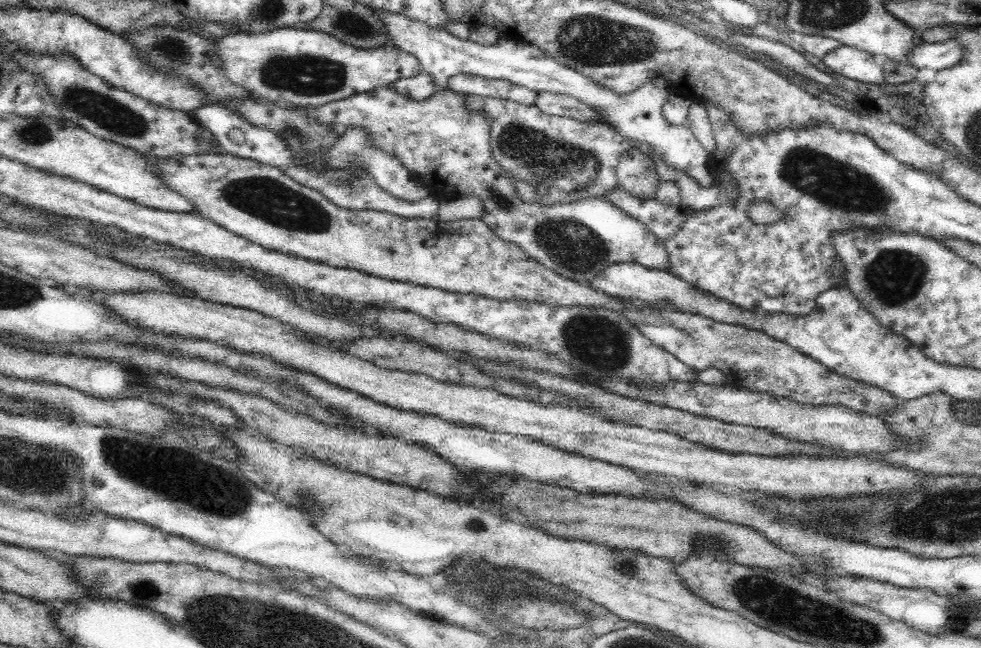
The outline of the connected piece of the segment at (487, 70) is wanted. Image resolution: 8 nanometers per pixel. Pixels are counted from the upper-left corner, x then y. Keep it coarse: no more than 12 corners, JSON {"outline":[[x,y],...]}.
{"outline":[[376,9],[442,91],[464,72],[570,95],[708,188],[710,153],[662,114],[663,76],[617,96],[541,48],[484,46]]}

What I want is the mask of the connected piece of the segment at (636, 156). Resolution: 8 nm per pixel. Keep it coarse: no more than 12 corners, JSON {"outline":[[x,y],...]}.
{"outline":[[630,148],[619,158],[617,184],[632,196],[655,198],[655,161]]}

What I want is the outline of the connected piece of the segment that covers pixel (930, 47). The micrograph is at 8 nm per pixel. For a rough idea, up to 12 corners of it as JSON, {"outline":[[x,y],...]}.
{"outline":[[950,39],[919,43],[905,62],[940,71],[956,64],[964,47]]}

